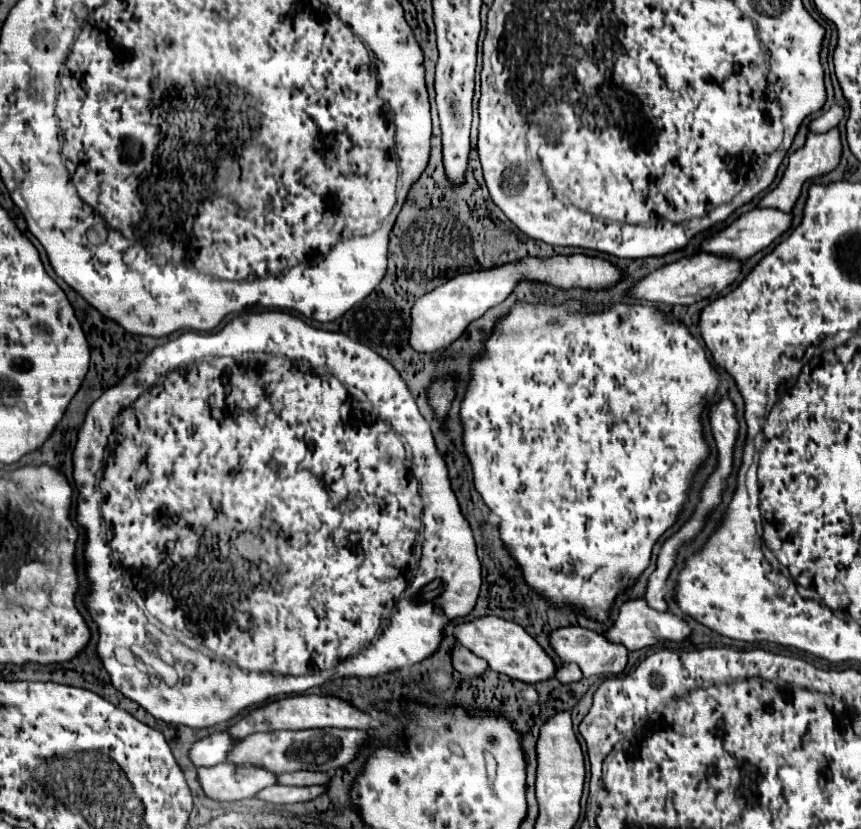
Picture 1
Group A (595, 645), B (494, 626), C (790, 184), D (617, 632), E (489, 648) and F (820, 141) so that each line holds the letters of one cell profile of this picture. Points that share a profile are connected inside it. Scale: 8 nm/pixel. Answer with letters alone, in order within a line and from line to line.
A
B E
C F
D

